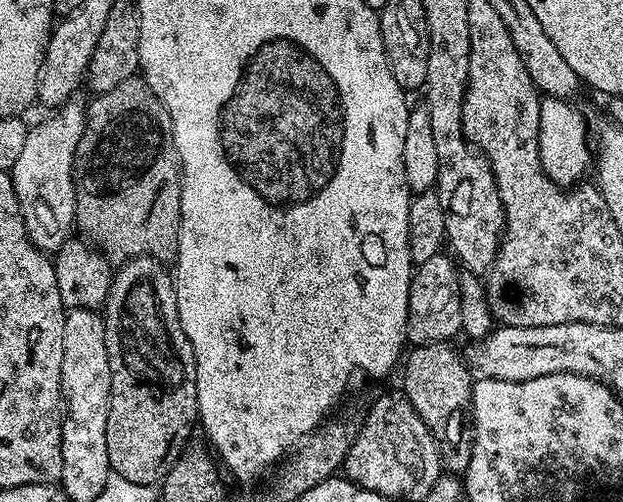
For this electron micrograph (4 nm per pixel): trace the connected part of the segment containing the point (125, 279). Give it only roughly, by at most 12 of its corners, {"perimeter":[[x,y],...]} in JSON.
{"perimeter":[[131,258],[104,303],[108,460],[154,486],[198,422],[171,271]]}

